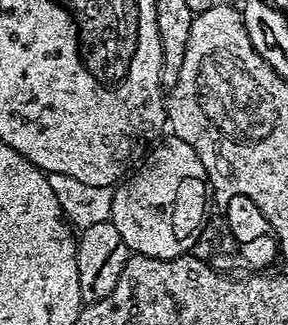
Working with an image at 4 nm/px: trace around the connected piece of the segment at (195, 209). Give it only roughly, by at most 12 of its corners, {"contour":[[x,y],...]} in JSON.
{"contour":[[163,137],[117,183],[127,251],[189,254],[208,218],[192,144]]}

